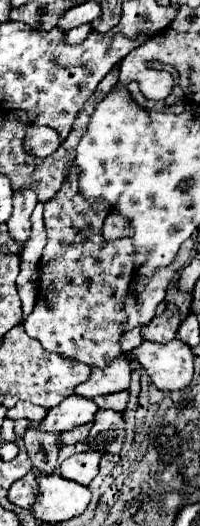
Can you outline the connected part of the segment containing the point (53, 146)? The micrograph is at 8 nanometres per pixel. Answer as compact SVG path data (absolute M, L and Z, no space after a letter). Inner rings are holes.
M38 125L28 127L26 137L24 137L26 153L44 159L44 157L52 155L58 147L60 147L60 139L58 139L56 131L52 131L50 127L38 127Z

